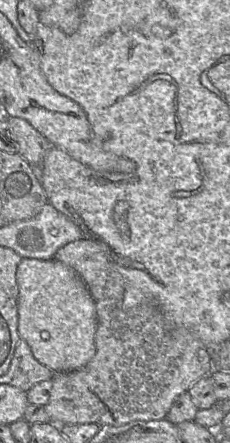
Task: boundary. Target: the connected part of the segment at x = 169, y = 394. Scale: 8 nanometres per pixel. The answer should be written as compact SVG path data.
M89 238L73 241L61 247L53 259L74 269L85 283L95 302L97 328L94 338L96 353L91 361L81 369L55 373L51 378L50 398L44 406L50 423L58 426L95 423L101 427L166 419L176 398L214 370L210 351L186 328L167 327L160 309L154 303L144 302L131 309L123 308L125 281L104 242Z

